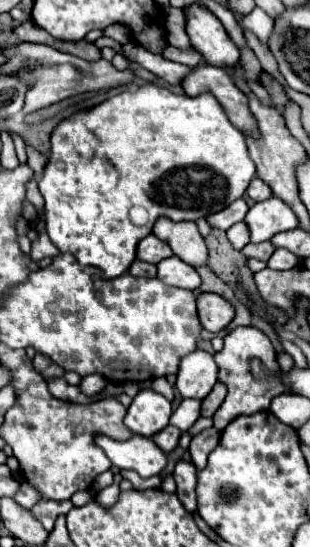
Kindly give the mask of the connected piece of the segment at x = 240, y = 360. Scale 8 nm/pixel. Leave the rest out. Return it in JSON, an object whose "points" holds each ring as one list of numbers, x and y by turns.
{"points":[[239,326,239,328,231,330,223,340,225,340,223,350,215,352,215,362,219,366,219,380,227,386,227,396,225,396,223,404,217,408,217,412,213,414,213,428,217,428,217,430,223,430,233,418,237,418,241,414,255,414,257,410,269,410,271,398,285,392,285,386,281,386,279,380,257,382,251,376,251,370,249,370,251,358,259,358,261,362,265,362,265,366,269,370,279,370,279,364,275,360,275,348,261,330,257,330,253,326]]}

